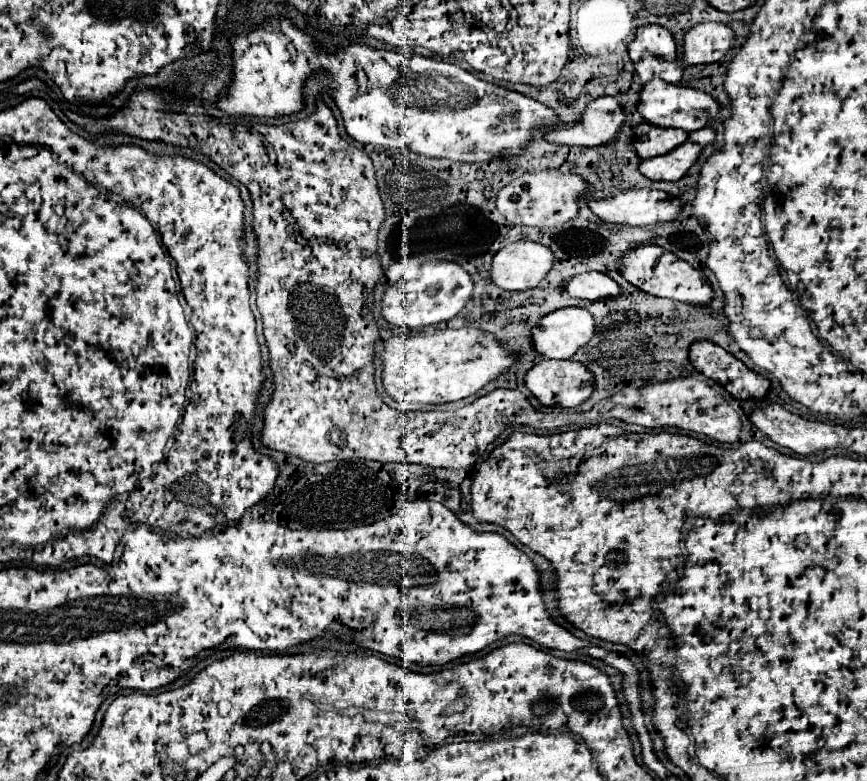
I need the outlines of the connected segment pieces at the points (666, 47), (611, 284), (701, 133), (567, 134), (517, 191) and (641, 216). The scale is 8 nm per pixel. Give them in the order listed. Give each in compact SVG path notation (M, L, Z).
M643 24L637 28L635 40L629 44L629 58L637 62L641 52L657 52L657 56L665 56L665 60L675 60L677 44L667 28L659 24Z
M583 272L571 276L569 280L563 282L563 288L571 298L583 298L591 302L619 296L617 282L603 272Z
M711 128L689 132L689 138L677 150L641 162L639 172L649 180L675 182L685 176L685 172L695 164L699 152L711 142L715 142L715 132Z
M603 96L585 106L573 126L557 128L543 134L547 142L563 146L603 146L623 126L627 112L617 104L615 98Z
M559 170L525 172L517 180L505 184L495 198L497 209L508 222L515 225L543 228L561 226L577 216L577 198L587 190L587 182L577 174L563 174Z
M651 188L625 190L607 200L589 200L587 206L603 222L629 224L629 226L649 226L655 222L669 222L675 220L681 212L679 198L671 198L669 194Z

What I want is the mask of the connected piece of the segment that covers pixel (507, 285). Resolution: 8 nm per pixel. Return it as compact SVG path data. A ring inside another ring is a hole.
M519 240L493 256L489 280L509 292L535 288L547 276L553 262L553 252L543 244Z

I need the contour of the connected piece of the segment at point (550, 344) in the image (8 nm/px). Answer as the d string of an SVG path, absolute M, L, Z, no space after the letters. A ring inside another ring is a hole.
M561 308L531 328L531 340L541 356L567 360L593 338L593 330L593 316L585 308Z

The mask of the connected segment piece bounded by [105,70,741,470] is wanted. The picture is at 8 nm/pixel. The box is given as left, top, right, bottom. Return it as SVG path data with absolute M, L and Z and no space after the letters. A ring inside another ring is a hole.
M189 70L189 74L191 74L191 80L193 80L191 82L191 92L195 94L195 98L191 98L189 102L183 102L183 106L179 106L179 112L169 110L169 108L177 108L177 106L175 104L167 104L165 98L161 94L153 92L153 90L137 92L137 94L133 94L133 98L129 100L129 104L125 108L117 110L115 116L105 118L105 128L107 128L107 132L119 132L119 134L127 134L127 136L141 138L141 140L161 140L165 144L173 144L173 146L181 146L181 148L193 148L193 150L205 154L211 162L215 162L229 176L233 176L235 180L239 180L243 186L247 186L247 190L251 194L251 200L253 200L253 232L257 236L257 266L259 266L259 278L255 282L255 294L257 294L257 308L259 308L261 318L263 318L263 336L265 336L265 342L267 342L267 348L269 348L269 368L271 368L271 374L273 374L273 394L271 394L271 400L267 402L267 406L263 410L261 444L265 448L279 450L279 452L283 452L287 456L295 456L295 458L301 458L303 462L313 462L313 464L323 464L323 462L331 462L331 460L363 458L363 460L377 460L377 462L403 462L403 464L421 464L421 466L431 466L431 468L461 470L461 468L473 466L485 454L487 446L491 442L495 442L497 436L507 426L525 424L525 426L531 426L531 428L551 430L551 428L559 428L559 426L567 426L567 424L569 426L573 426L573 424L585 424L585 422L589 422L589 416L593 416L593 418L609 416L609 418L615 418L627 424L639 424L639 426L645 426L645 428L667 428L667 426L673 426L673 428L681 428L681 430L689 430L689 432L703 434L703 436L707 436L711 440L717 440L721 444L733 444L733 442L739 440L739 432L741 432L739 414L729 406L729 402L717 390L713 390L711 386L707 386L705 382L695 380L695 378L679 378L679 380L671 380L671 382L655 382L655 384L647 384L647 386L641 386L641 388L627 386L627 388L619 390L617 394L613 394L611 398L605 398L599 406L593 408L591 414L589 412L575 412L575 410L543 414L543 412L535 410L521 392L517 392L517 390L503 390L503 388L497 388L497 390L493 390L493 392L477 398L473 404L467 404L467 406L463 406L463 408L459 408L455 412L405 412L403 414L403 412L399 412L395 408L389 408L379 398L379 394L375 390L375 380L373 380L373 340L375 340L373 334L377 330L375 330L371 318L363 318L363 302L365 302L365 296L371 296L373 286L377 284L377 280L381 276L381 264L377 260L377 252L375 250L377 250L377 232L379 232L379 226L381 226L381 222L385 218L385 210L383 210L383 202L381 202L379 190L377 190L375 170L373 170L371 158L361 148L349 144L347 140L343 140L339 136L335 116L333 116L333 112L325 104L319 104L317 110L315 110L315 114L311 114L309 118L305 118L301 122L281 124L281 126L265 126L265 124L255 124L255 126L219 124L217 120L201 114L203 112L203 106L201 106L199 92L201 92L201 84L205 82L207 76L203 72L199 72L199 70ZM285 210L287 210L289 220L293 220L295 232L305 240L305 246L299 244L295 240L295 236L289 232L289 224L285 224L285 218L283 218L283 212Z

